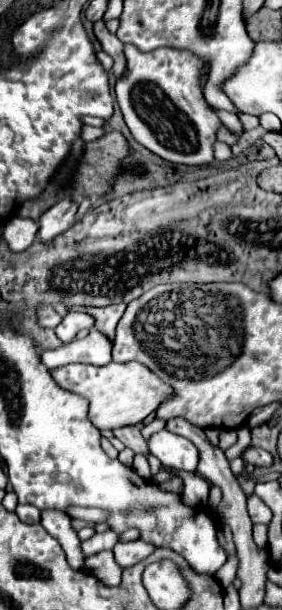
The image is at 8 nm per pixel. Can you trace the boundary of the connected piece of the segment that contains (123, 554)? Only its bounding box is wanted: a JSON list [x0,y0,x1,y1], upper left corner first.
[114,539,154,569]

